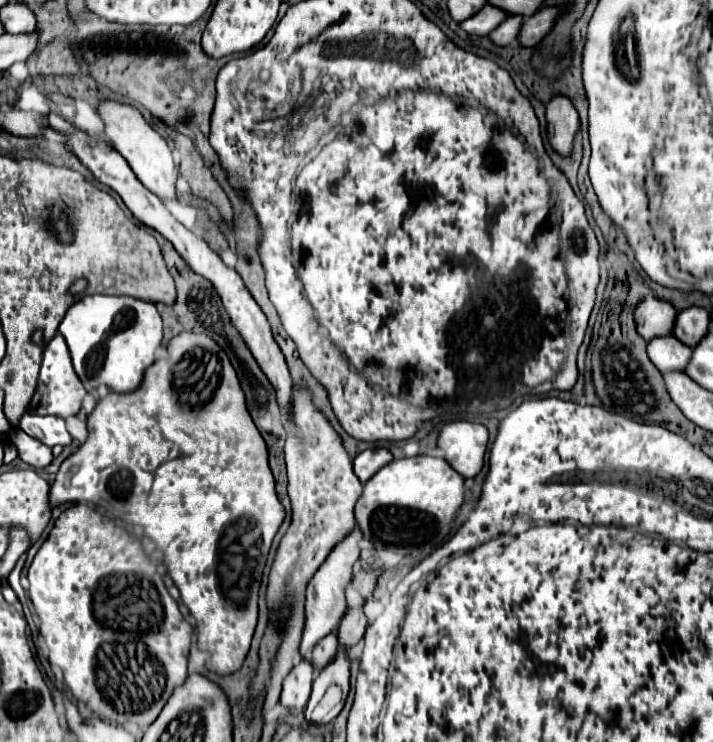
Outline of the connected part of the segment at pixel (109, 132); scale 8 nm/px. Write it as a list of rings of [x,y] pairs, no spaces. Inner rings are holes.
[[[104,99],[104,101],[98,103],[96,109],[98,109],[98,115],[104,123],[106,139],[128,161],[130,169],[134,171],[140,183],[162,199],[176,199],[174,159],[172,159],[172,151],[168,149],[164,137],[158,131],[154,131],[146,123],[142,113],[132,105],[124,105],[124,103],[118,103],[118,101],[112,101],[112,99]]]

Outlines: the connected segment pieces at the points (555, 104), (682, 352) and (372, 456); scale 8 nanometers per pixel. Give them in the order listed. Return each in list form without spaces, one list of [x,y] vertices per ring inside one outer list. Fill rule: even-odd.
[[[554,95],[546,105],[546,121],[550,145],[560,155],[568,155],[572,151],[574,135],[580,127],[580,119],[572,101],[566,95]]]
[[[674,335],[656,337],[648,341],[648,357],[662,373],[686,371],[692,359],[692,347],[680,343]]]
[[[366,449],[354,457],[354,473],[360,483],[366,483],[372,475],[376,475],[384,465],[392,461],[392,453],[388,449]]]

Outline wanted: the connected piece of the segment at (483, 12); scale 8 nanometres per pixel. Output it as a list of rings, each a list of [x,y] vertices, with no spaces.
[[[490,3],[484,5],[484,9],[480,9],[480,13],[472,15],[470,19],[466,19],[460,27],[466,33],[474,33],[474,35],[490,35],[490,31],[494,31],[502,19],[506,19],[510,13],[498,7],[492,7]]]

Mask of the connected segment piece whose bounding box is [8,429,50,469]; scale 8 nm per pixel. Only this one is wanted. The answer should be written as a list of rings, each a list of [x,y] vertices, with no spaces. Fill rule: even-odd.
[[[16,429],[14,435],[10,431],[8,437],[16,445],[16,449],[20,453],[20,459],[24,463],[28,463],[30,467],[42,469],[42,467],[50,465],[50,449],[48,447],[44,447],[42,443],[36,443],[36,439],[24,435],[24,431],[20,431],[20,429]]]

